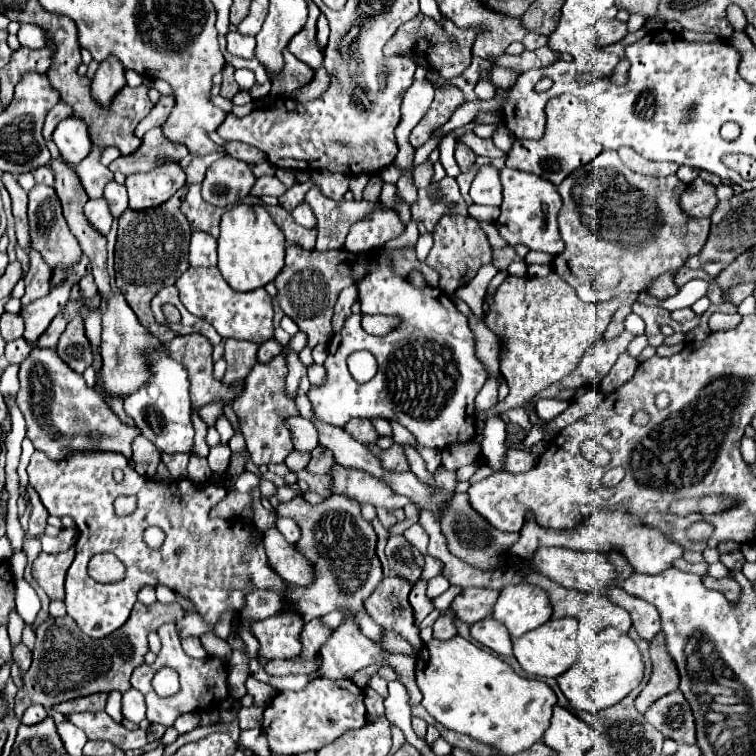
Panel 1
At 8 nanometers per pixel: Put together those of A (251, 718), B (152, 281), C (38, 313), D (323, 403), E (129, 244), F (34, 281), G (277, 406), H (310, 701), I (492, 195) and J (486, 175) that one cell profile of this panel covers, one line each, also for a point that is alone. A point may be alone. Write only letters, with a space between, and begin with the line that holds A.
A
B E
C
D
F
G
H
I J

